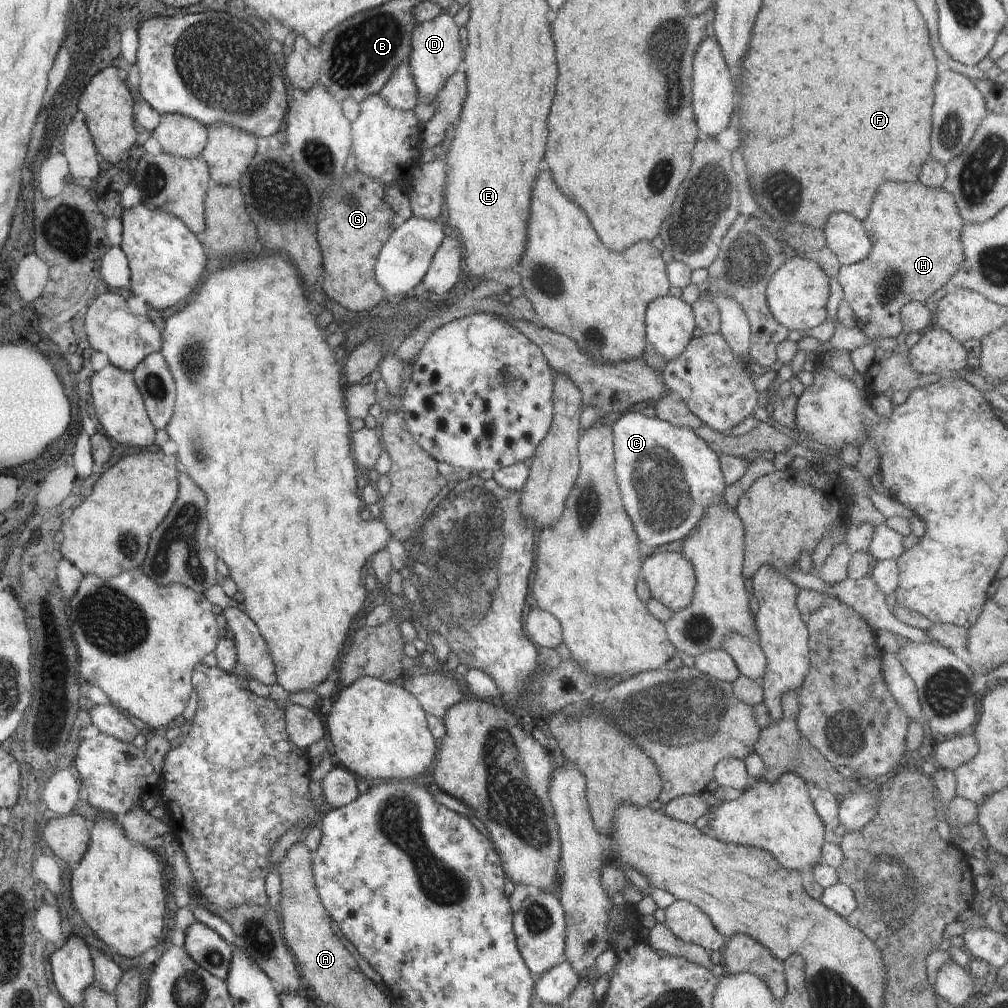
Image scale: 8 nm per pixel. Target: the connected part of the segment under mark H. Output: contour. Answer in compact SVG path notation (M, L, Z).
M886 182L878 188L874 194L870 214L864 220L868 238L872 242L872 248L868 256L859 263L841 265L838 272L838 282L842 286L846 302L855 314L855 326L870 338L872 348L879 339L885 337L896 338L901 332L901 308L908 302L916 301L925 303L934 292L950 280L964 260L962 248L962 226L964 220L958 214L954 198L950 198L942 188L926 188L920 182L908 184L908 182Z

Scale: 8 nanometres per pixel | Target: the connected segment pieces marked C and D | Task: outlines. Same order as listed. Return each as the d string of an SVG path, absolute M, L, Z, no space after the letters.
M624 412L611 426L615 454L615 473L635 532L640 540L652 548L687 538L687 534L696 526L703 510L712 501L724 496L725 480L721 471L719 456L689 428L672 426L658 417L646 417L639 412Z
M442 12L432 20L417 23L413 28L408 63L420 94L436 98L444 83L458 72L458 66L464 60L464 51L460 45L458 32L460 32L460 28L456 25L453 16L447 12Z

